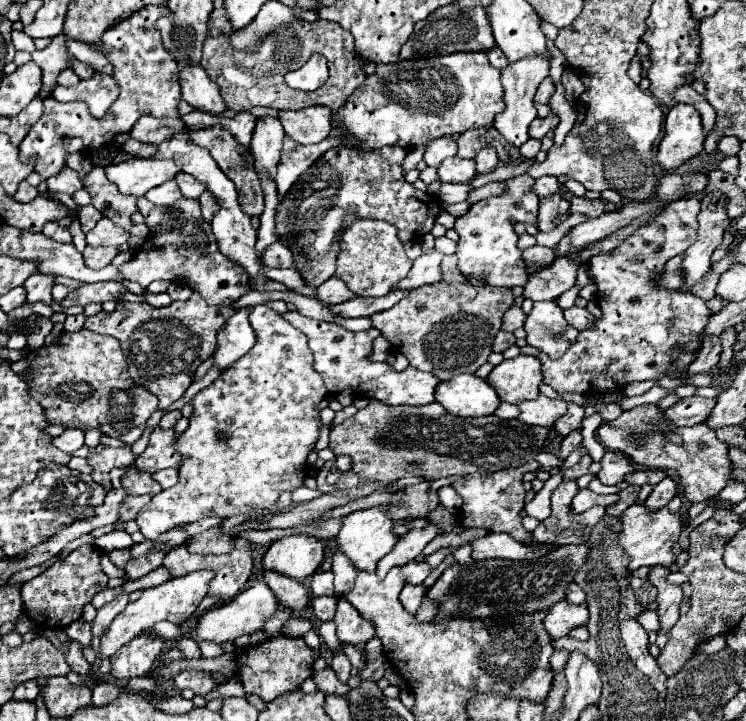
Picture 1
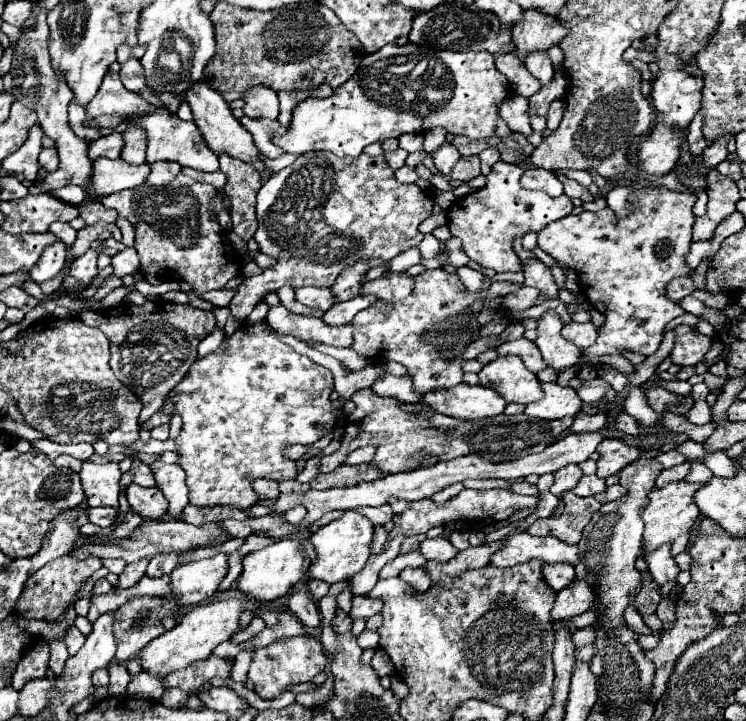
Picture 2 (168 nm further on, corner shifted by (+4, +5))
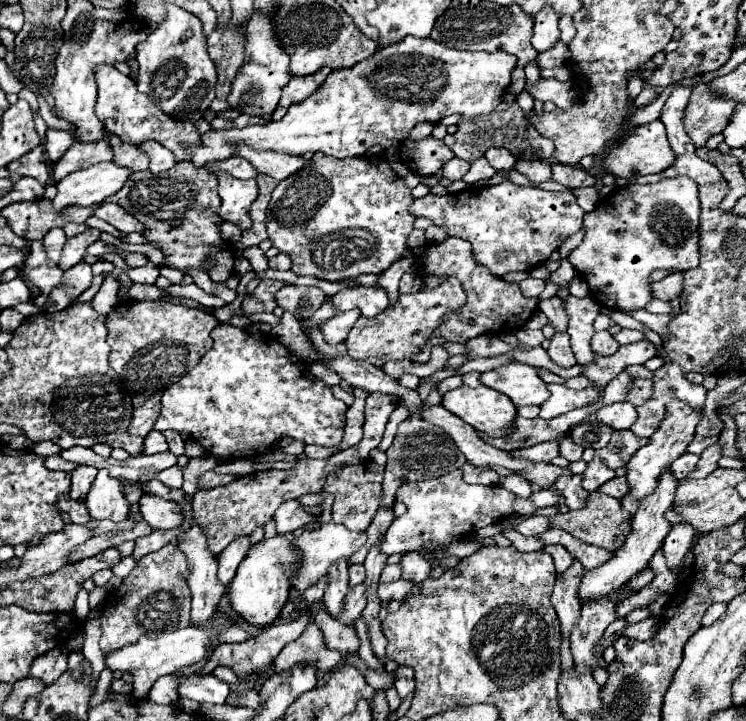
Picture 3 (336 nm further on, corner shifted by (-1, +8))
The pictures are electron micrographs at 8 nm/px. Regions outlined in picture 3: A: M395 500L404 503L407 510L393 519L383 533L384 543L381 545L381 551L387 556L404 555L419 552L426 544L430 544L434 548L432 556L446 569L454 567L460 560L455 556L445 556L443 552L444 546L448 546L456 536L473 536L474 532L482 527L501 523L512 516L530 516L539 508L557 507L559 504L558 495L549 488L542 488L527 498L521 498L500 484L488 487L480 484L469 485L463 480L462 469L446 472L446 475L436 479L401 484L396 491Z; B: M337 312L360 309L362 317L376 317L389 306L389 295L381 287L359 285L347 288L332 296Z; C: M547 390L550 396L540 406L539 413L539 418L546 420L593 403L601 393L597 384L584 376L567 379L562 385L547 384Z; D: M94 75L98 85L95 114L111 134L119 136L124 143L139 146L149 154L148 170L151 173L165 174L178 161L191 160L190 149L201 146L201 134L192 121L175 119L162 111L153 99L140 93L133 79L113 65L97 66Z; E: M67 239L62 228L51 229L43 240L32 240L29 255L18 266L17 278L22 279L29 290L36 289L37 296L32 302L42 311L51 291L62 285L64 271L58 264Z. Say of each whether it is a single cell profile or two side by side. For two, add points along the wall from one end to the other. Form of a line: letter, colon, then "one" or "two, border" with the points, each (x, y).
A: one
B: one
C: two, border (563, 384), (575, 389), (586, 386), (597, 388)
D: two, border (138, 145), (146, 141), (158, 142), (166, 147), (178, 160)
E: two, border (42, 240), (45, 256), (57, 266)

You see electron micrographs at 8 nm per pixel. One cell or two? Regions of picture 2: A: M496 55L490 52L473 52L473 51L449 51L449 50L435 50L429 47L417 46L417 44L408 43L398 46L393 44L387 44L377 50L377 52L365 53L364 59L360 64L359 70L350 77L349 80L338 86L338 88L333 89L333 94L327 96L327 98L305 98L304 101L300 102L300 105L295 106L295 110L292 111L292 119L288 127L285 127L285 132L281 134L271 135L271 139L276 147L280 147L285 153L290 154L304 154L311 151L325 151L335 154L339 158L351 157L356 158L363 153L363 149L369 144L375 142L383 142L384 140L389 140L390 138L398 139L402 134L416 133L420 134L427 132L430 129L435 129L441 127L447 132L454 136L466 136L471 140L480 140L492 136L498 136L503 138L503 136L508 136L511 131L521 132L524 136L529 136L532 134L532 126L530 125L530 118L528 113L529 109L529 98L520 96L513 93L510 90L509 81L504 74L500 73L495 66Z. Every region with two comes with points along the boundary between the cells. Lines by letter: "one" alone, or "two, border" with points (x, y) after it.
A: two, border (511, 91), (499, 103), (497, 110), (497, 114), (510, 131)

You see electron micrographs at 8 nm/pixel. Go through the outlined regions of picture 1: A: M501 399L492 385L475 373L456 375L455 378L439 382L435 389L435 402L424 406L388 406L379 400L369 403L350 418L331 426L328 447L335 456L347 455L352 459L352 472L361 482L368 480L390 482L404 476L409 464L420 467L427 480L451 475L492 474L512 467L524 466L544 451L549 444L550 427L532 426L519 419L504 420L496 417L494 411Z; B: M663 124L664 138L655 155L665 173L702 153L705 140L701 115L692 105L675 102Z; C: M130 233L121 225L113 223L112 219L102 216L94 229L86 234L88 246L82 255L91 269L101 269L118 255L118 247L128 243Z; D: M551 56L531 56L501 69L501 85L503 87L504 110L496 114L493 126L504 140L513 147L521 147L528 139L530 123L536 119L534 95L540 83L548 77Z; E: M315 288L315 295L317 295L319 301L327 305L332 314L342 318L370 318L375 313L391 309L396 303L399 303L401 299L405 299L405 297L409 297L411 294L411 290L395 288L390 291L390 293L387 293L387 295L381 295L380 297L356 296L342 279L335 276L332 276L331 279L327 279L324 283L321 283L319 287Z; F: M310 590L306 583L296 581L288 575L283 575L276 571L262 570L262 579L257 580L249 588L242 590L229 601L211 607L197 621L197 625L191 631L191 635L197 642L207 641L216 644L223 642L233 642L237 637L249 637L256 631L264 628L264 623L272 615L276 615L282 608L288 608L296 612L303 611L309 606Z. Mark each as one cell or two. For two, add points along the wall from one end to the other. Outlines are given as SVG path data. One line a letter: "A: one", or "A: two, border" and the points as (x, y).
A: two, border (435, 402), (445, 410), (459, 416), (493, 414)
B: one
C: two, border (88, 245), (115, 245), (117, 247)
D: one
E: two, border (357, 296), (342, 302), (326, 304)
F: two, border (262, 578), (273, 593), (283, 607)

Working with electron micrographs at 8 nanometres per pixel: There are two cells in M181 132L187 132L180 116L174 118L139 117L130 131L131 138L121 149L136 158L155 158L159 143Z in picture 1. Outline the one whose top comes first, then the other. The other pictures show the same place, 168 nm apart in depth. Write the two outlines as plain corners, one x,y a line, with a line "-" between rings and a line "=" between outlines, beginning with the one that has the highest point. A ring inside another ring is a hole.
180,116
174,118
139,117
130,131
131,138
142,143
159,144
181,132
187,132
=
130,138
126,143
123,143
121,149
136,158
155,158
159,152
159,144
142,143
137,139

